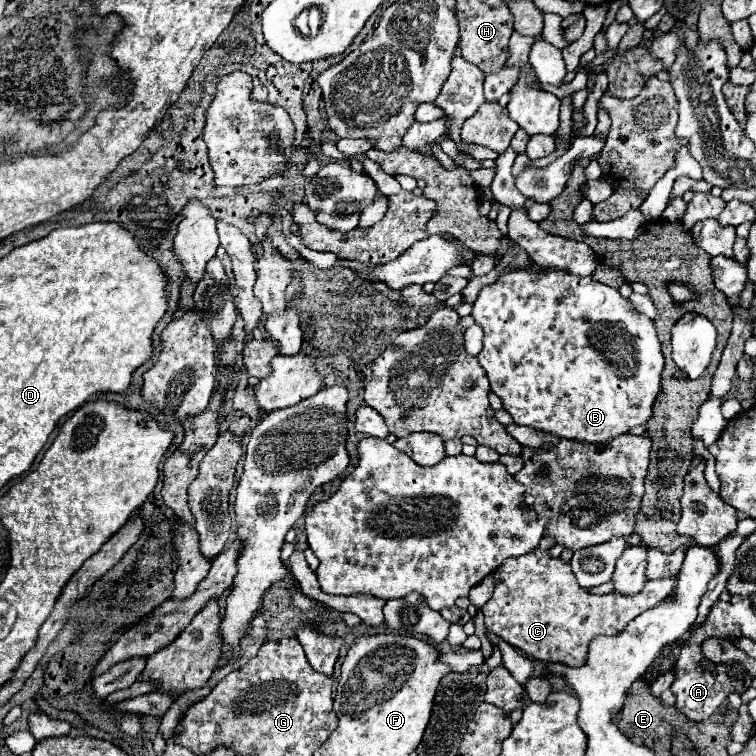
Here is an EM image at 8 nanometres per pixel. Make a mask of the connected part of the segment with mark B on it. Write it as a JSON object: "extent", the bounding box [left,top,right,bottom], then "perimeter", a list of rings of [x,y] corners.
{"extent":[473,270,663,444],"perimeter":[[[515,270],[515,272],[503,274],[495,284],[489,284],[479,292],[477,302],[473,304],[473,318],[485,330],[483,350],[477,358],[487,372],[491,390],[501,398],[505,410],[513,416],[515,424],[539,428],[543,432],[557,434],[567,440],[599,444],[607,438],[615,438],[615,436],[627,432],[633,426],[645,424],[651,418],[653,402],[661,390],[661,370],[663,370],[661,346],[657,340],[657,332],[653,328],[653,320],[647,316],[641,316],[639,312],[633,312],[633,308],[629,308],[629,300],[621,298],[621,294],[615,288],[603,286],[601,282],[593,282],[591,278],[573,276],[571,272],[565,272],[565,270],[545,270],[545,272],[537,272],[537,274],[525,272],[525,270]]]}

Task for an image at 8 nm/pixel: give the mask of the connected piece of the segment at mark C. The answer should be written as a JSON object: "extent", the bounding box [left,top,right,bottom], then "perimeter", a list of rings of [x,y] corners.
{"extent":[483,550,677,666],"perimeter":[[[533,550],[525,556],[505,560],[493,574],[495,592],[483,604],[485,628],[507,644],[523,650],[529,658],[559,662],[565,666],[583,666],[587,662],[589,642],[595,636],[615,636],[645,610],[655,608],[675,588],[677,576],[669,580],[649,580],[639,594],[627,596],[609,592],[603,596],[579,588],[573,572],[561,558],[551,558],[549,550]]]}

